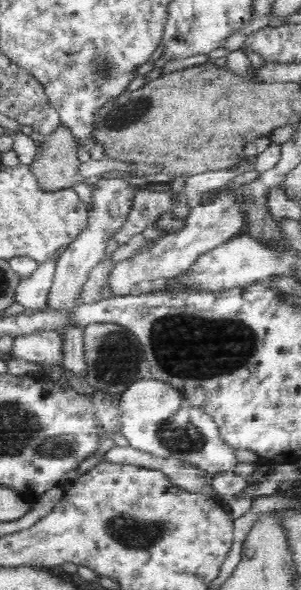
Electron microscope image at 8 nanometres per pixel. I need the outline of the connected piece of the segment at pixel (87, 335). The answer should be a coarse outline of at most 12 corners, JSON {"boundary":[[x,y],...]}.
{"boundary":[[115,323],[83,329],[85,380],[114,396],[152,379],[139,339]]}

